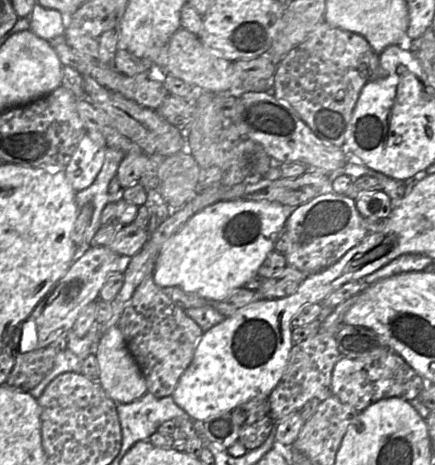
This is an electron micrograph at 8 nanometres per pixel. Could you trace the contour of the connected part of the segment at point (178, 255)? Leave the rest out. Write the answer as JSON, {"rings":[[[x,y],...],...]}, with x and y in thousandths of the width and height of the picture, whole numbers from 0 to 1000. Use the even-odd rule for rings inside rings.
{"rings":[[[510,430],[474,443],[439,465],[375,527],[352,587],[356,611],[370,619],[409,615],[478,649],[520,643],[593,587],[611,553],[632,538],[632,520],[648,495],[657,492],[657,477],[678,447],[577,430]]]}

